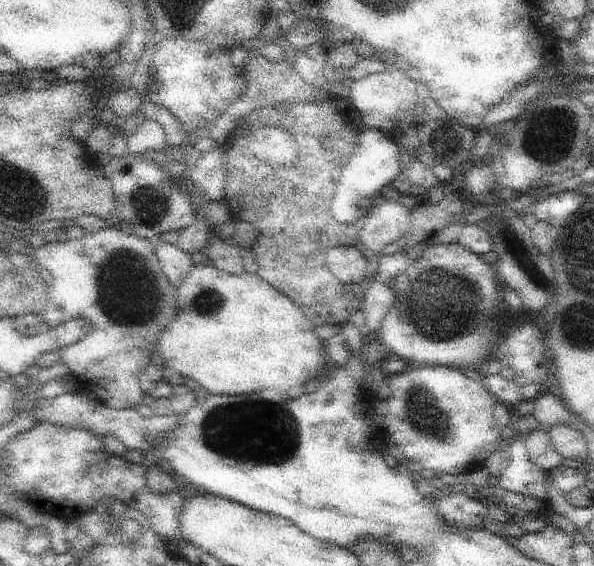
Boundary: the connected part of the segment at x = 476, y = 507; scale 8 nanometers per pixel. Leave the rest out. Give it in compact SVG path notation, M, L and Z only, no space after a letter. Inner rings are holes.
M459 490L433 500L433 504L437 506L437 512L455 528L483 528L487 506L481 504L481 500L481 492L473 496Z

